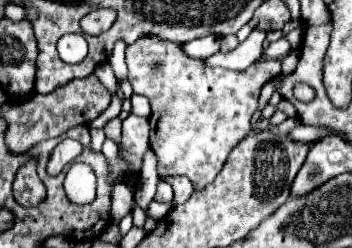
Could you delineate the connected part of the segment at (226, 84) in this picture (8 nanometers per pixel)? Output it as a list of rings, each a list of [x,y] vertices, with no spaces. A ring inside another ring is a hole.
[[[142,36],[134,44],[126,46],[126,64],[128,64],[128,80],[136,94],[142,94],[150,100],[152,116],[154,116],[154,134],[150,134],[150,148],[158,158],[160,176],[186,176],[194,190],[202,190],[208,186],[216,174],[222,170],[226,156],[238,146],[240,140],[248,136],[250,118],[258,110],[258,98],[262,86],[276,78],[282,72],[282,62],[266,58],[260,64],[252,64],[242,72],[212,68],[206,66],[204,60],[192,58],[184,52],[182,44],[162,40],[158,36]]]

